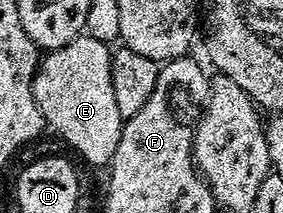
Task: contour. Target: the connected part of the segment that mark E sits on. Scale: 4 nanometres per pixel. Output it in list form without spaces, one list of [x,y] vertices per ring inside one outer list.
[[[87,34],[76,36],[67,46],[54,48],[49,56],[40,63],[39,71],[34,77],[36,102],[45,115],[46,125],[54,128],[83,159],[89,164],[108,165],[119,146],[123,118],[119,114],[119,106],[115,106],[115,90],[111,84],[110,45],[99,42],[99,38],[91,38]]]

